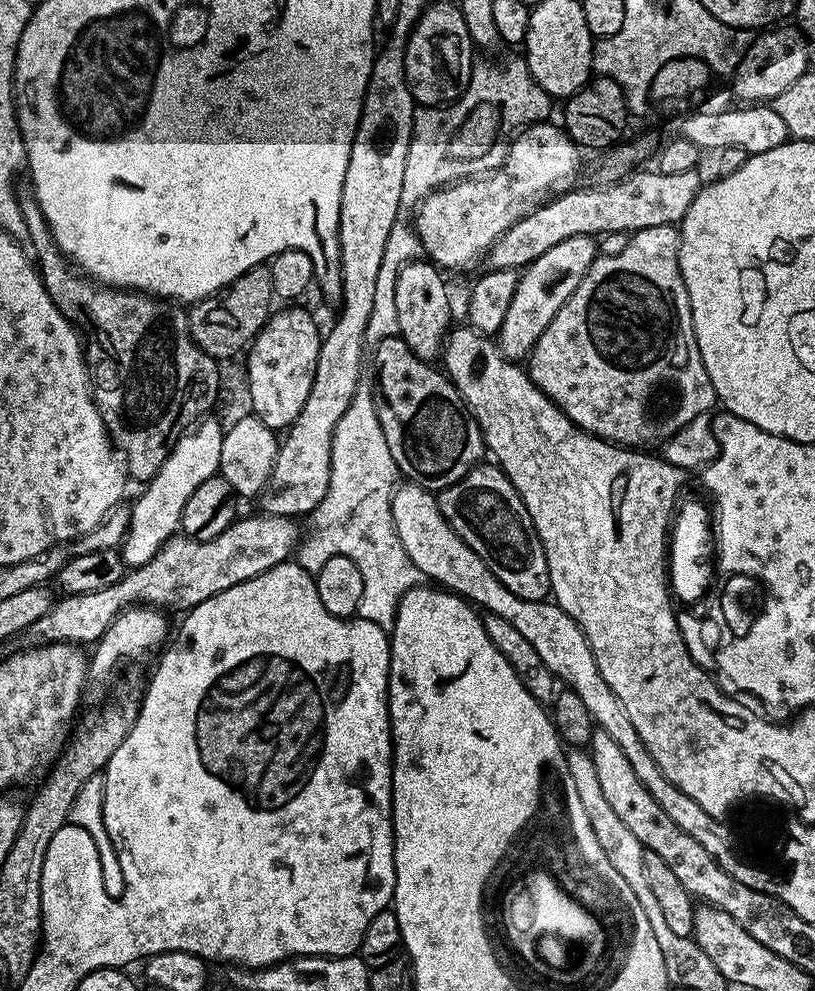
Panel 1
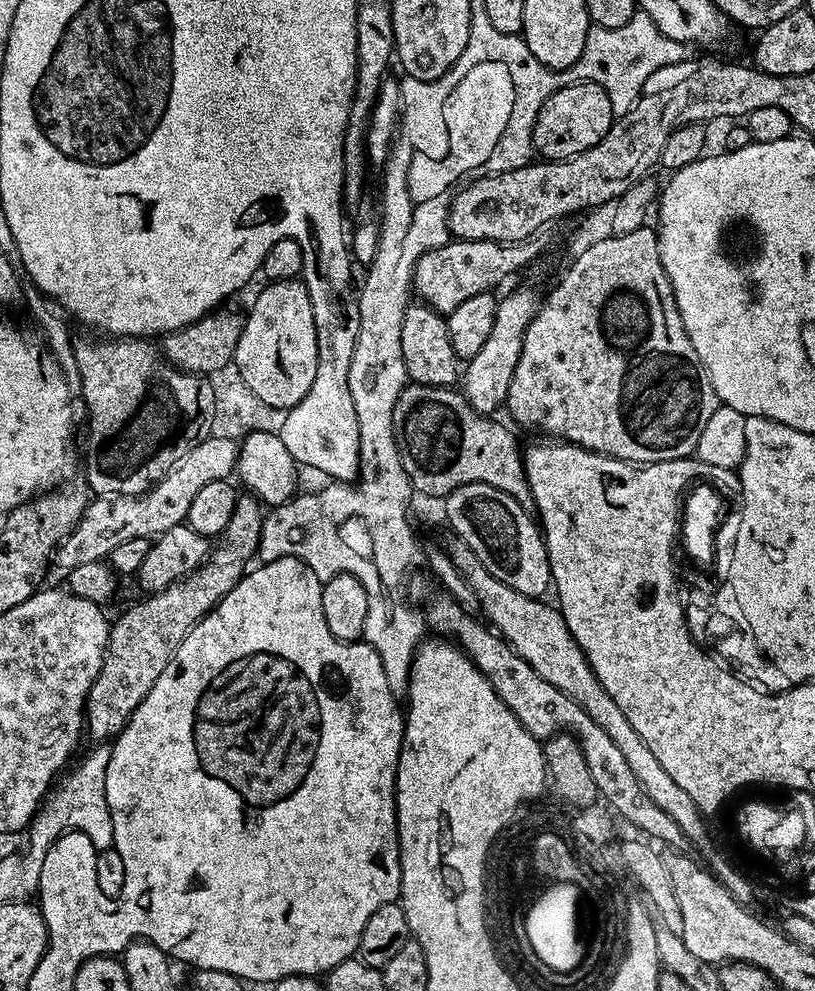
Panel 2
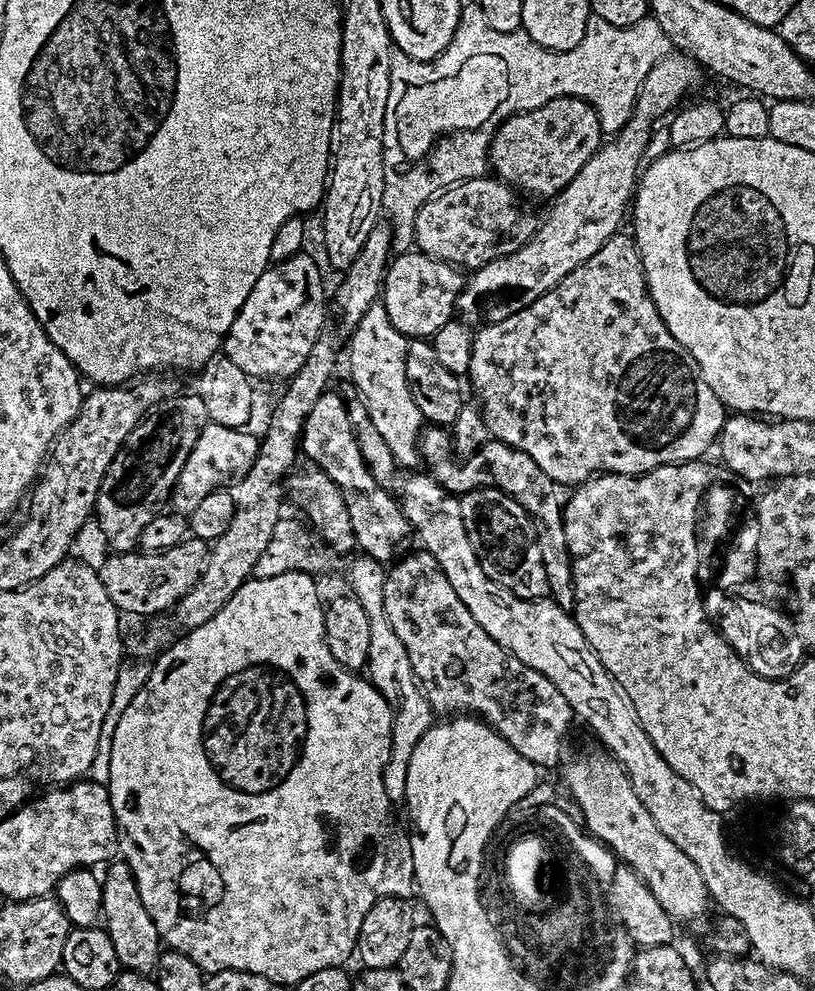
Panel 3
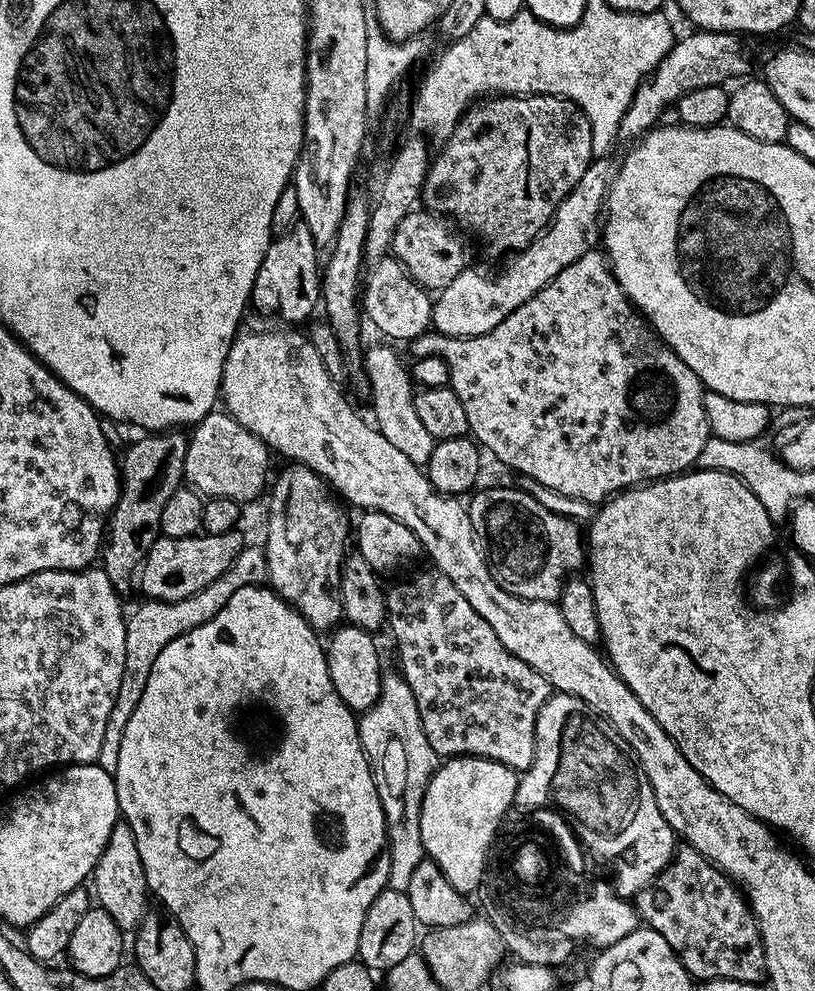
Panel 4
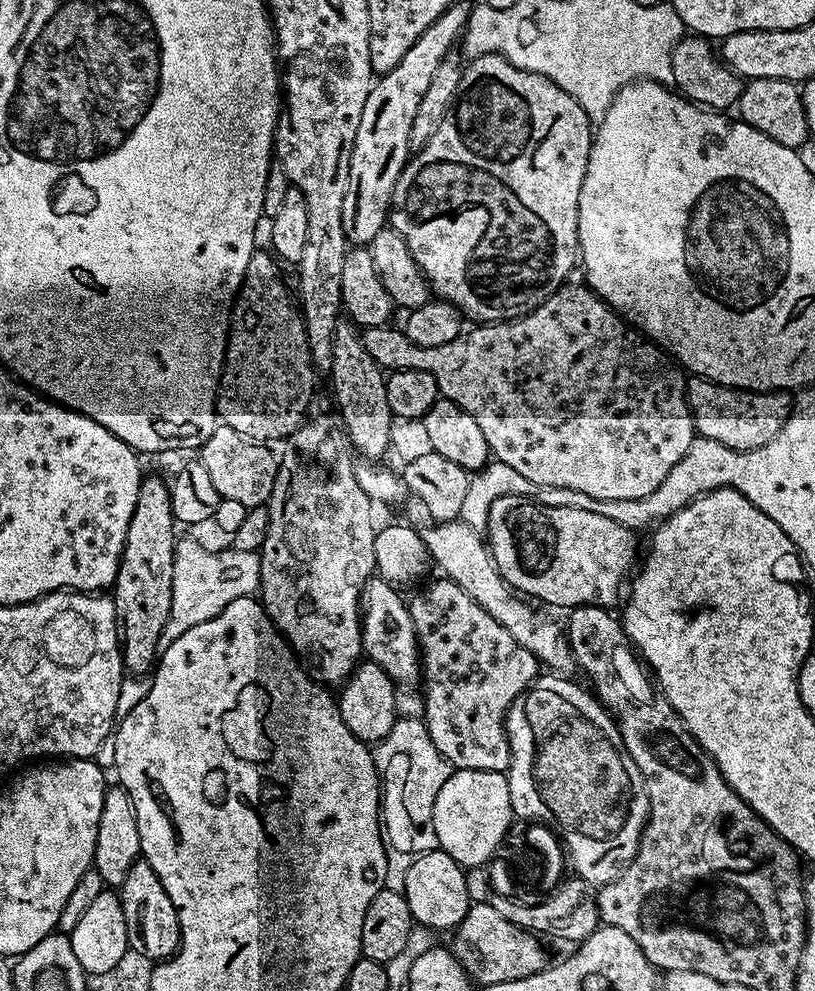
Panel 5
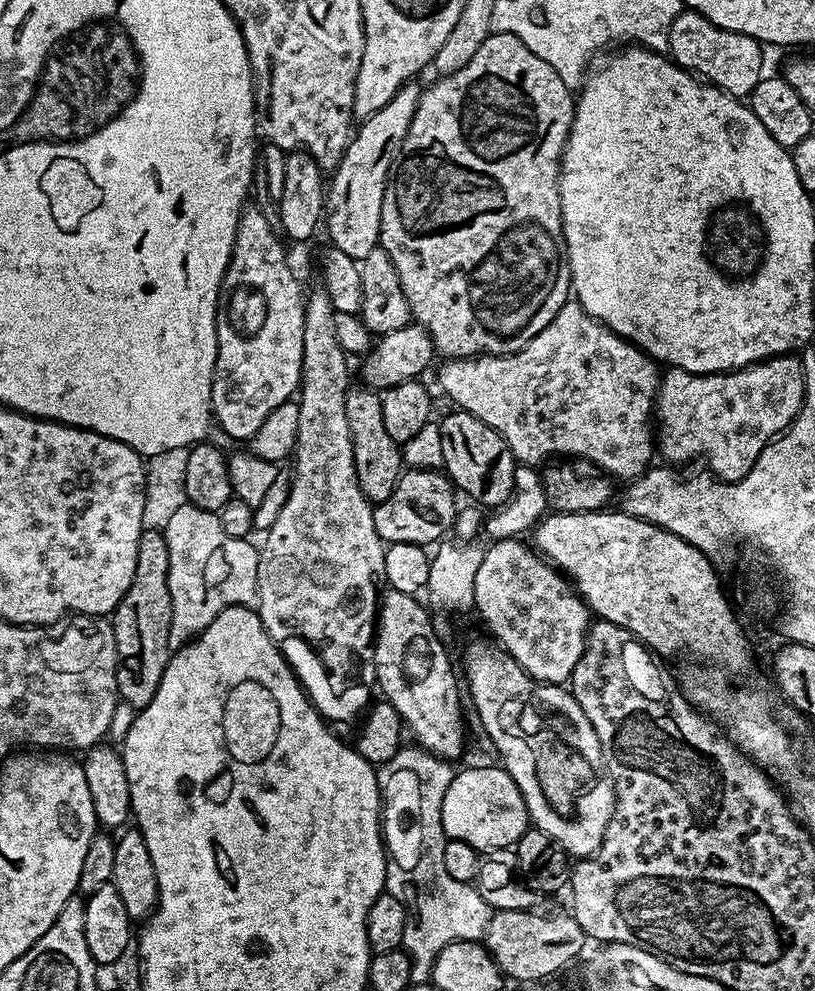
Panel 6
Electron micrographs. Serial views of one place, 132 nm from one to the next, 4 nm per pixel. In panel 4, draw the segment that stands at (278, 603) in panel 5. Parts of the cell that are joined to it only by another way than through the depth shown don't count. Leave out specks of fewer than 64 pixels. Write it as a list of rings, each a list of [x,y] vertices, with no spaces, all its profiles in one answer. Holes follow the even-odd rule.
[[[295,462],[289,463],[288,468],[284,468],[280,472],[280,477],[275,477],[274,483],[270,488],[270,495],[268,500],[268,541],[262,544],[264,550],[264,557],[268,563],[268,579],[267,583],[270,585],[273,592],[278,593],[284,600],[288,601],[296,611],[302,614],[302,618],[306,618],[306,622],[311,628],[316,629],[317,633],[324,634],[329,630],[335,629],[341,623],[344,615],[344,607],[340,605],[340,578],[344,570],[344,561],[346,559],[346,551],[344,547],[349,547],[350,544],[350,520],[348,524],[348,516],[344,513],[345,505],[326,487],[323,480],[311,472],[305,464],[298,464]]]

